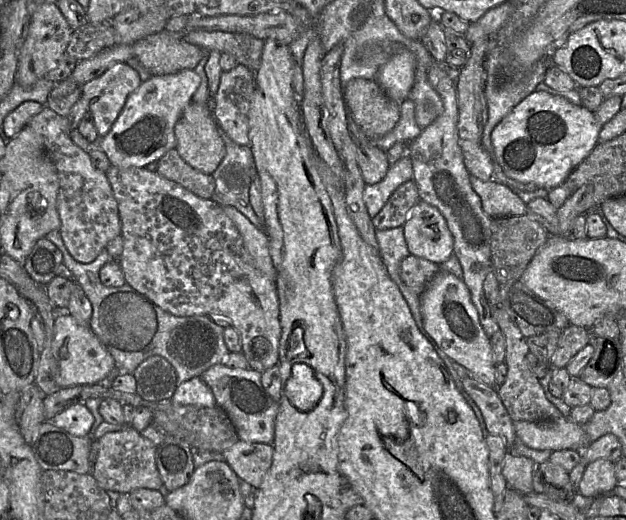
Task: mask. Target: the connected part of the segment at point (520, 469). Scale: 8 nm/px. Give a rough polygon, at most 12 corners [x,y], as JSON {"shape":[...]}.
{"shape":[[506,452],[502,473],[508,488],[533,492],[535,463]]}

